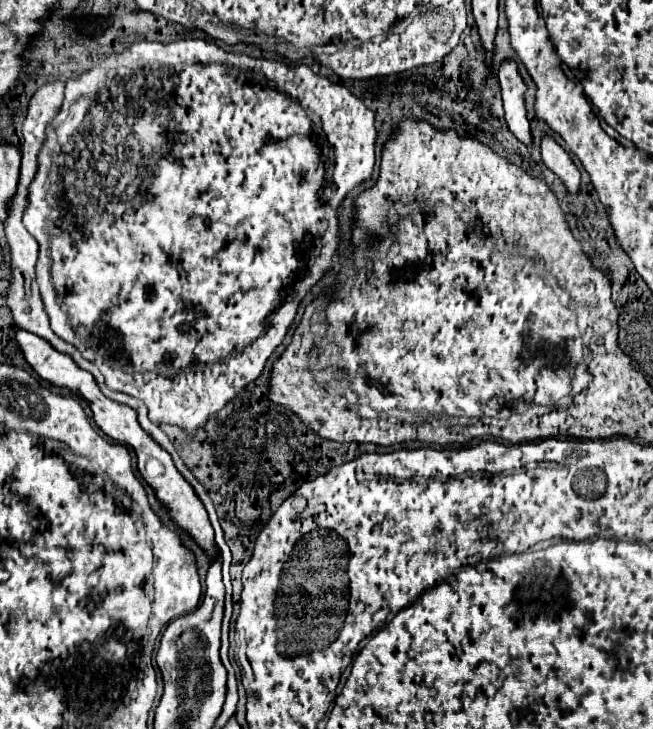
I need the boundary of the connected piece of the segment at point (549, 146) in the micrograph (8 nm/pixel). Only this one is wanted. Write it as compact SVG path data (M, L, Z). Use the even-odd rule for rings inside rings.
M544 138L540 150L548 170L552 170L564 182L570 194L580 194L580 172L570 160L570 156L552 138Z

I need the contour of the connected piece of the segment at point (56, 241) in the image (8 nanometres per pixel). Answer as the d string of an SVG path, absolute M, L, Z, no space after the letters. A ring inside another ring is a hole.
M182 40L182 50L186 50L188 56L194 56L194 60L196 58L200 60L194 64L162 66L158 60L148 56L146 50L148 50L148 44L140 42L140 44L128 48L120 54L108 56L106 60L96 64L94 68L90 68L90 70L82 72L80 76L74 76L66 82L64 104L60 106L56 118L48 124L48 140L44 140L44 146L40 148L40 154L38 154L38 170L36 170L32 184L28 186L28 202L30 204L24 210L22 222L40 246L36 274L38 274L38 286L40 286L40 294L42 294L42 302L44 302L44 308L46 308L46 314L50 318L50 326L52 326L54 334L60 336L62 340L70 342L72 346L76 346L84 358L94 362L98 366L98 370L102 372L106 386L110 390L124 392L124 394L130 394L130 396L142 400L148 406L152 422L156 422L158 426L162 426L162 424L178 426L188 436L196 436L196 430L206 426L206 422L212 414L222 410L232 398L236 398L250 382L254 382L262 374L266 360L284 342L288 328L294 322L300 300L332 268L332 258L338 252L340 242L342 242L340 220L336 218L338 206L344 202L346 194L352 188L356 188L362 182L372 178L372 170L374 170L374 162L376 162L378 132L374 126L374 112L368 110L366 104L358 96L354 96L346 86L340 86L336 82L330 82L324 76L314 74L304 64L294 66L294 64L288 64L284 60L264 60L264 58L250 58L244 54L232 54L232 52L224 52L216 44L208 44L204 40ZM304 106L320 116L322 128L326 132L326 140L334 150L334 158L336 158L334 180L332 180L334 182L334 194L332 194L332 182L328 182L328 176L326 176L326 158L324 158L322 146L318 142L318 132L314 130L312 118L308 120L308 110ZM326 186L328 186L328 200L330 200L328 206L332 210L330 218L328 218L328 230L326 230L326 208L324 208L326 202L320 202ZM320 238L322 238L322 254L316 258L316 262L310 270L310 278L306 278L306 288L302 288L294 296L292 302L284 303L292 298L294 282L306 270L308 256L312 256L318 250ZM110 366L128 366L128 370L156 372L156 374L138 374L138 372L128 374L122 370L114 370Z

